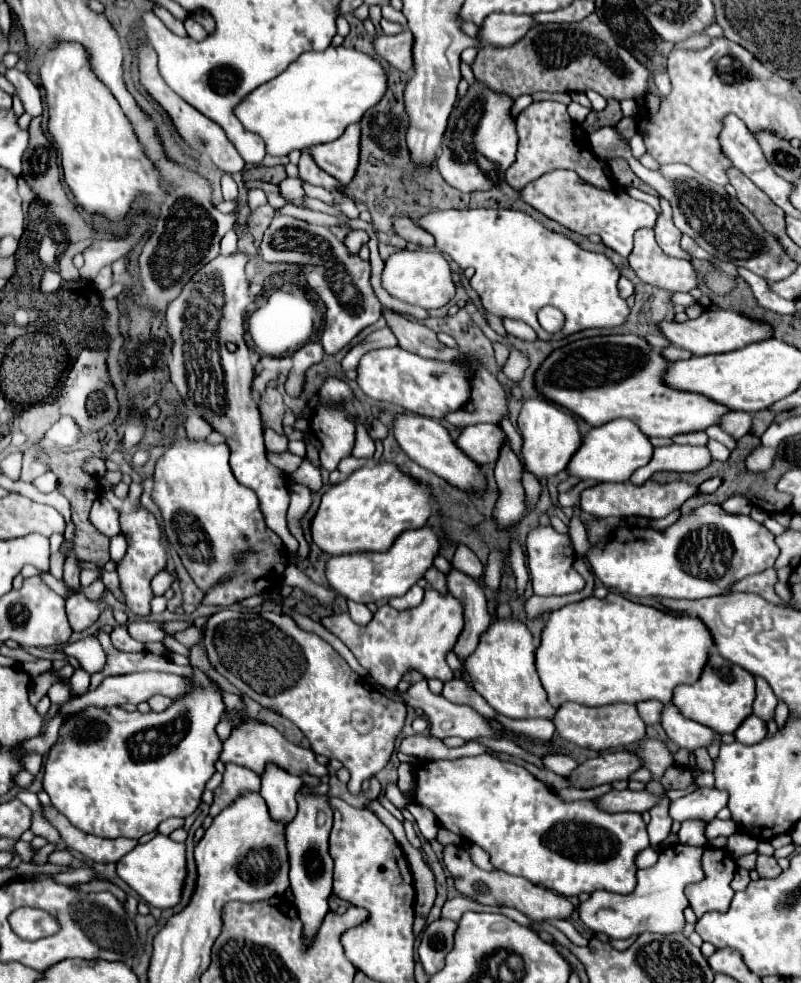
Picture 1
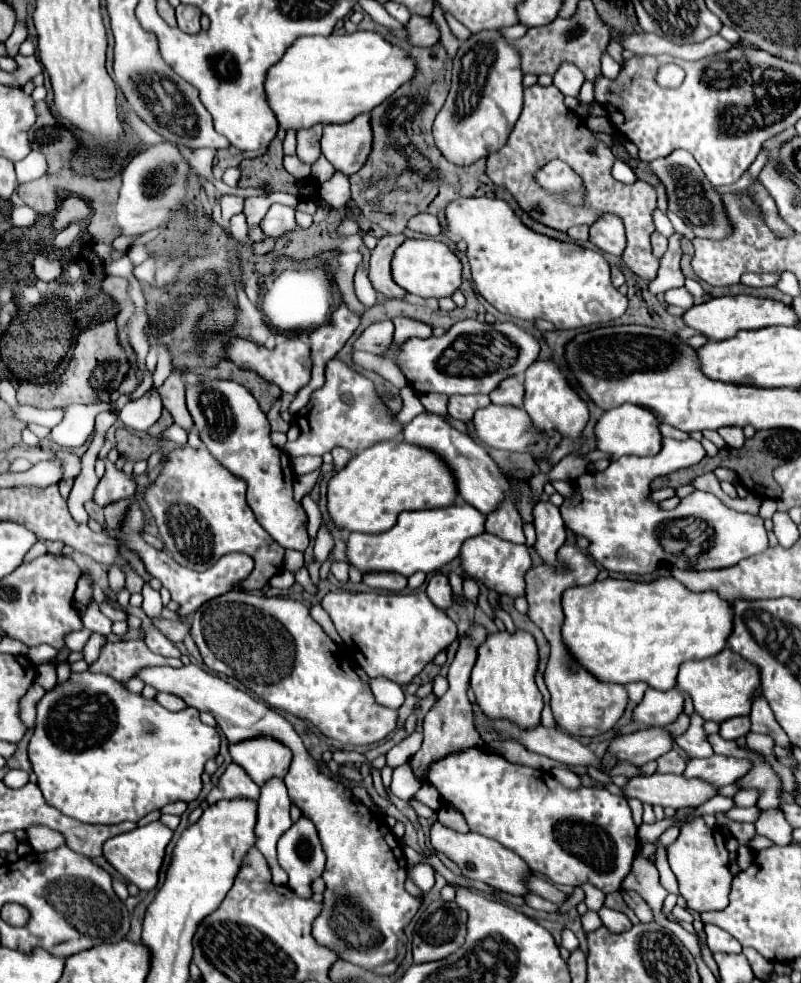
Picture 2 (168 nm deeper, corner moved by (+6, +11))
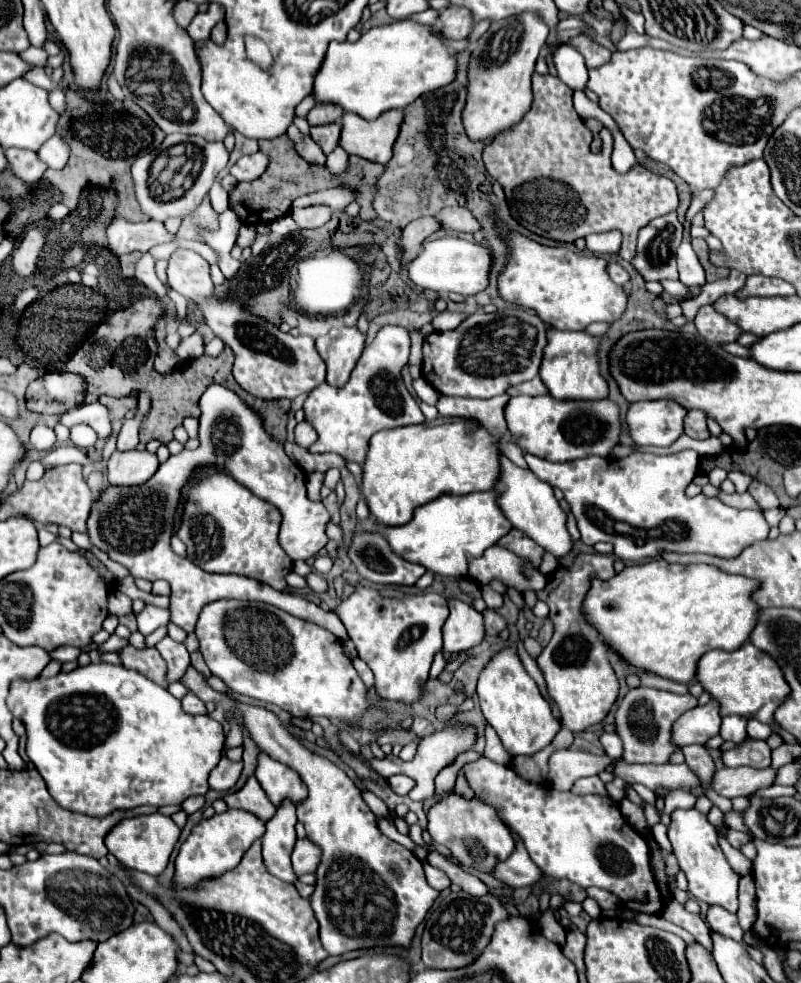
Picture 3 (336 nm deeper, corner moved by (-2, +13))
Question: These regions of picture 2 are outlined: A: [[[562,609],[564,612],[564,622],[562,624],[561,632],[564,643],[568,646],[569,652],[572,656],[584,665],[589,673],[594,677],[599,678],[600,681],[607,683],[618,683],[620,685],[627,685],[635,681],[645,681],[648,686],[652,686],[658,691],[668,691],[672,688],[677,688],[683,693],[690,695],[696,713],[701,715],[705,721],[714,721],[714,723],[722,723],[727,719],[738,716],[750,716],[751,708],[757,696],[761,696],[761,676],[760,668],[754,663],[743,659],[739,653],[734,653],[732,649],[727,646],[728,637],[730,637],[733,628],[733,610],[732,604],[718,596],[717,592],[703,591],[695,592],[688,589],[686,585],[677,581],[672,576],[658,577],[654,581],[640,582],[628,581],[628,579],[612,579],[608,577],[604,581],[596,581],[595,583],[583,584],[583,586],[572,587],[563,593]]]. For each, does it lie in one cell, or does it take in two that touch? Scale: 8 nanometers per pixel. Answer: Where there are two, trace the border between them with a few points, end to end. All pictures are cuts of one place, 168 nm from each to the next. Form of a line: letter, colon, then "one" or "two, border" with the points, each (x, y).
A: two, border (726, 647), (714, 655), (683, 662), (678, 668), (676, 687)

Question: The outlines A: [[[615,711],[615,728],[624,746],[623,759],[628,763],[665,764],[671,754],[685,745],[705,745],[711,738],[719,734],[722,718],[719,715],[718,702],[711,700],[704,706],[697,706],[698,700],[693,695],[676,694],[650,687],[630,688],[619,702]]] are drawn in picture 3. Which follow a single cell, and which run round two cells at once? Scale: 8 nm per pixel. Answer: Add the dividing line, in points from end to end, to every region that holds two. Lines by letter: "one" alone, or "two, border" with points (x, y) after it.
A: two, border (696, 706), (686, 710), (670, 727), (669, 739), (671, 744), (677, 748)

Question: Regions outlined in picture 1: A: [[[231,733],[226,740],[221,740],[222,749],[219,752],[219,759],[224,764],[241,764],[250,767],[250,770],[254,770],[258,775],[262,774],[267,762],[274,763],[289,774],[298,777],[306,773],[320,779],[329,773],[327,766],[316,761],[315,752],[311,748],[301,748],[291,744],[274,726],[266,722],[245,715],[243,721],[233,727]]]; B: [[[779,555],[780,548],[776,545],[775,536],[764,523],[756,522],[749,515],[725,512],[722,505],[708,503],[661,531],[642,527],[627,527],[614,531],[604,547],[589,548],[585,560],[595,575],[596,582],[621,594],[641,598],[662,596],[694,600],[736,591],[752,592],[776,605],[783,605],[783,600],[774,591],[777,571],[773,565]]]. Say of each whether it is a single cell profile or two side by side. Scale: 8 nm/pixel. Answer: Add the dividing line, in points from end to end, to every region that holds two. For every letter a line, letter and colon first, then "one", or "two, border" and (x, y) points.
A: one
B: two, border (772, 567), (740, 579), (729, 591)

